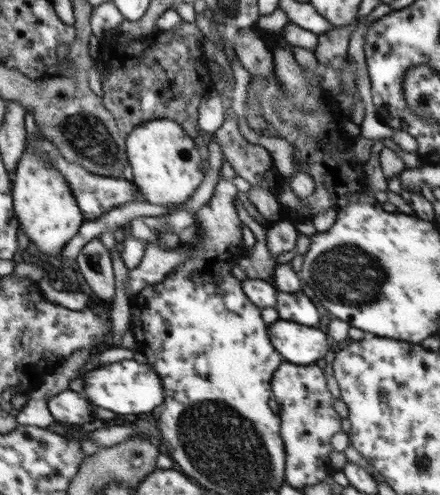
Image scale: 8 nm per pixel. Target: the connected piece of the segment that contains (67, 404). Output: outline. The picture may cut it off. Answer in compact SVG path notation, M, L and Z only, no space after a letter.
M63 389L56 395L51 395L47 403L47 409L52 418L68 425L92 421L92 404L82 395L70 389Z

